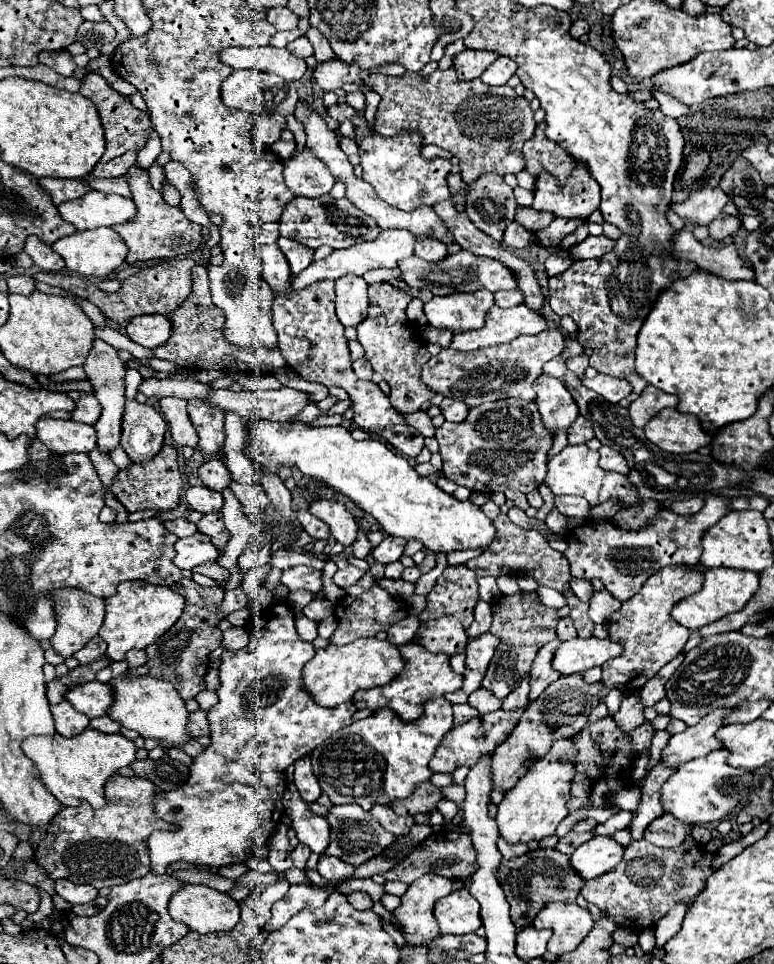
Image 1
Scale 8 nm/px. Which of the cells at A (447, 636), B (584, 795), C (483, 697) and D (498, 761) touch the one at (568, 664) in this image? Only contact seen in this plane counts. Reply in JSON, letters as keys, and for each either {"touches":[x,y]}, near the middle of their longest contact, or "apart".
{"A":"apart","B":"apart","C":"apart","D":{"touches":[571,674]}}

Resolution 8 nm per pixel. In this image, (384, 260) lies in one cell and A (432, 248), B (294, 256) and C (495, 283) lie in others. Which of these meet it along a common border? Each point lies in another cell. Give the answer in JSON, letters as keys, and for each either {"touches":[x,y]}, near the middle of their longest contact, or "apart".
{"A":{"touches":[413,245]},"B":{"touches":[303,269]},"C":{"touches":[403,259]}}

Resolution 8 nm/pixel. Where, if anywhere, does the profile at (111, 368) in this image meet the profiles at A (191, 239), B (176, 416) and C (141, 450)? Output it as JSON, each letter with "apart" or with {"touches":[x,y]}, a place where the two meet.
{"A":"apart","B":"apart","C":{"touches":[121,421]}}

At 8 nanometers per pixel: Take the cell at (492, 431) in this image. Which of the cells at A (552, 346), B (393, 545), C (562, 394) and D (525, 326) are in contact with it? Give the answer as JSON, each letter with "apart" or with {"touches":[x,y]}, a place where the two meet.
{"A":{"touches":[501,399]},"B":"apart","C":{"touches":[542,418]},"D":"apart"}

